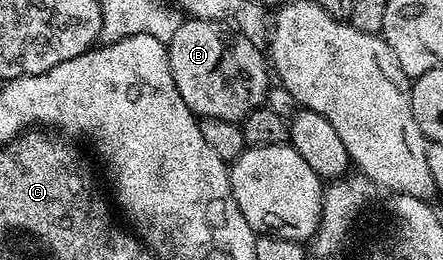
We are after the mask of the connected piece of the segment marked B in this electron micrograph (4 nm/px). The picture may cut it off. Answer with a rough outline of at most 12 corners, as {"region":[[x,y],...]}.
{"region":[[184,18],[167,43],[200,120],[242,124],[268,102],[264,52]]}

